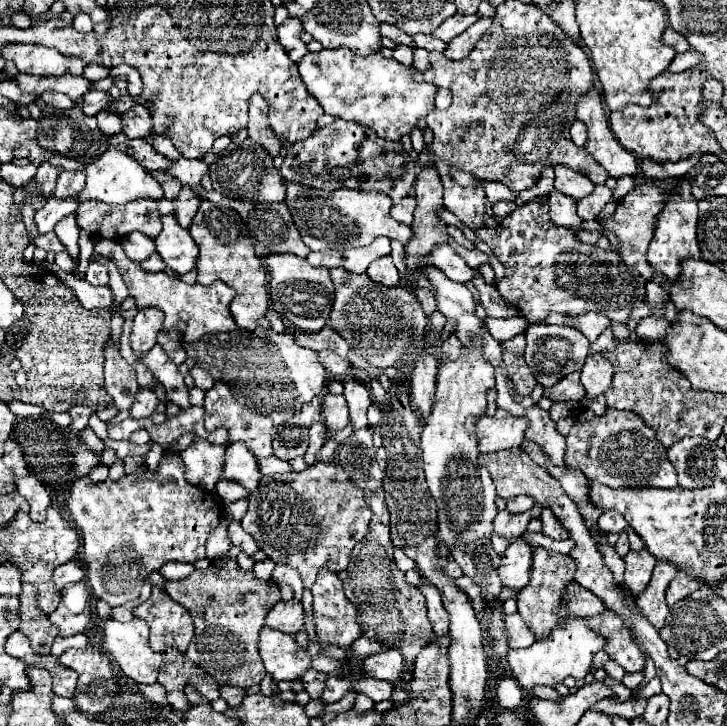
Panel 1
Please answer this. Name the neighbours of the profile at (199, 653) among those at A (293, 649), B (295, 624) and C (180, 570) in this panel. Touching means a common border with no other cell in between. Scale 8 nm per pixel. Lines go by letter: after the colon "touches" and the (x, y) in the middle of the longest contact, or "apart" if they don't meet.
A: touches (259, 652)
B: touches (268, 611)
C: touches (183, 578)

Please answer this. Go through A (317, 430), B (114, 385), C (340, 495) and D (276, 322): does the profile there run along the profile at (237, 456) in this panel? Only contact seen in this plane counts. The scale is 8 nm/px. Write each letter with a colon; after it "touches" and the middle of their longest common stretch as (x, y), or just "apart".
A: apart
B: apart
C: touches (256, 487)
D: apart

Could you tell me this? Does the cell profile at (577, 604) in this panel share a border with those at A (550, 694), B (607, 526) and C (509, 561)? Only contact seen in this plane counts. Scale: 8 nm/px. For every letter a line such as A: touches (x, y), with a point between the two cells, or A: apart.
A: apart
B: apart
C: apart

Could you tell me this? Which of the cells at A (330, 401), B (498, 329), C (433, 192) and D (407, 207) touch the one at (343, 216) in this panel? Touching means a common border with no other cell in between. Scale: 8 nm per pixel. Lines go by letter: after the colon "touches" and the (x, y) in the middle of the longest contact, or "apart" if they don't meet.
A: apart
B: apart
C: touches (412, 236)
D: touches (397, 220)

